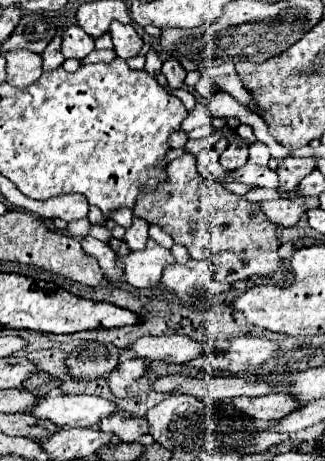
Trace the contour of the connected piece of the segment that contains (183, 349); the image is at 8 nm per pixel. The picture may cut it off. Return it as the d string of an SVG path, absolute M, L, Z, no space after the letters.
M186 334L142 336L130 348L134 348L136 356L140 358L164 360L164 362L176 362L176 364L186 364L198 358L206 350L202 342L192 340Z

